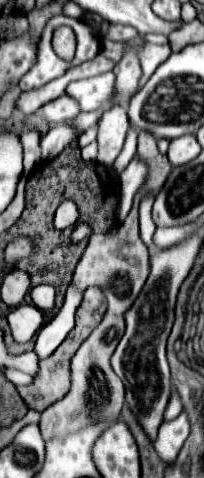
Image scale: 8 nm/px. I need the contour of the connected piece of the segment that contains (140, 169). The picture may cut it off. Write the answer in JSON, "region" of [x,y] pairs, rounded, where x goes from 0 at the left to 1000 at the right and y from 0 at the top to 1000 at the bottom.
{"region":[[[657,326],[647,339],[627,343],[627,351],[598,360],[588,368],[588,393],[598,393],[598,414],[588,414],[588,427],[578,427],[578,460],[598,464],[637,435],[647,435],[647,423],[657,423],[657,410],[676,406],[676,397],[716,385],[725,377],[725,343],[686,331],[686,326]]]}

